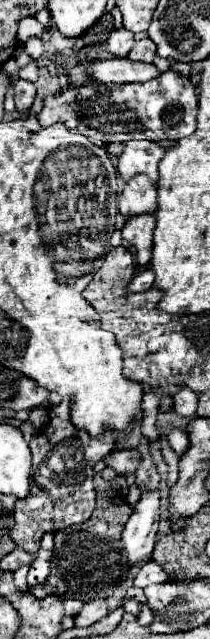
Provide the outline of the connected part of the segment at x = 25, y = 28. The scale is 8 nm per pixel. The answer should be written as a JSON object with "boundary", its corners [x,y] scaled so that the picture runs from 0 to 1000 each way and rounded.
{"boundary":[[[162,27],[110,28],[86,38],[86,64],[124,67],[143,59],[200,58],[210,41]]]}

